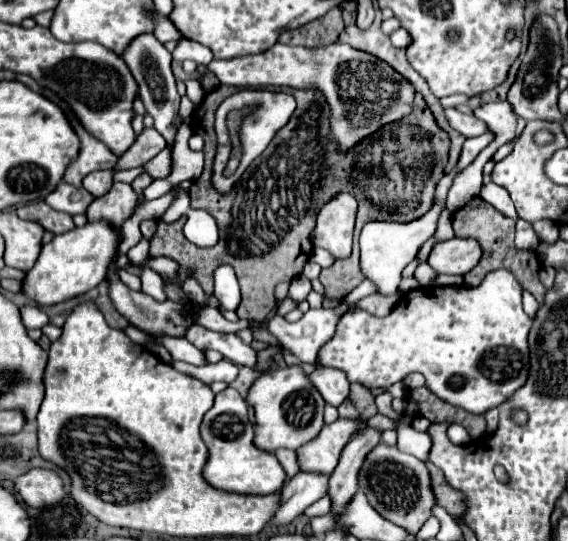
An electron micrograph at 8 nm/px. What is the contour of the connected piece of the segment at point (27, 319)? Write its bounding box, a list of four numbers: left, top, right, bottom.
[22,306,48,330]

